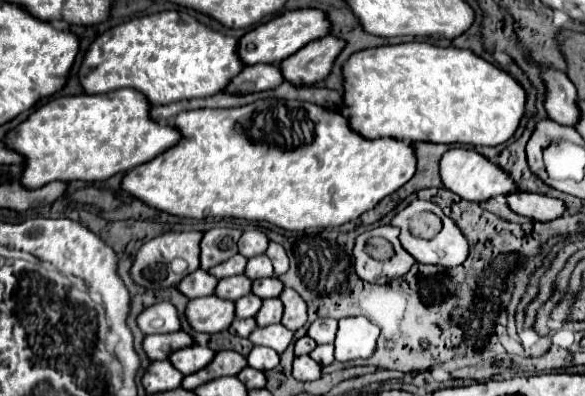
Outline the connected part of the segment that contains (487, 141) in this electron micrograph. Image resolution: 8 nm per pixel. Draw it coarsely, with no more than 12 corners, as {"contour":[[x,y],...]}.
{"contour":[[383,45],[343,65],[367,139],[501,145],[515,77],[471,49]]}

